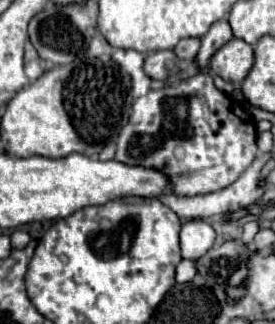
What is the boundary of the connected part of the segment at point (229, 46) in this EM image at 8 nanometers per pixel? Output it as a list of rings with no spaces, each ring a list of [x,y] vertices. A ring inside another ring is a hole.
[[[237,37],[219,47],[211,57],[211,71],[231,83],[241,83],[251,67],[253,47]]]

